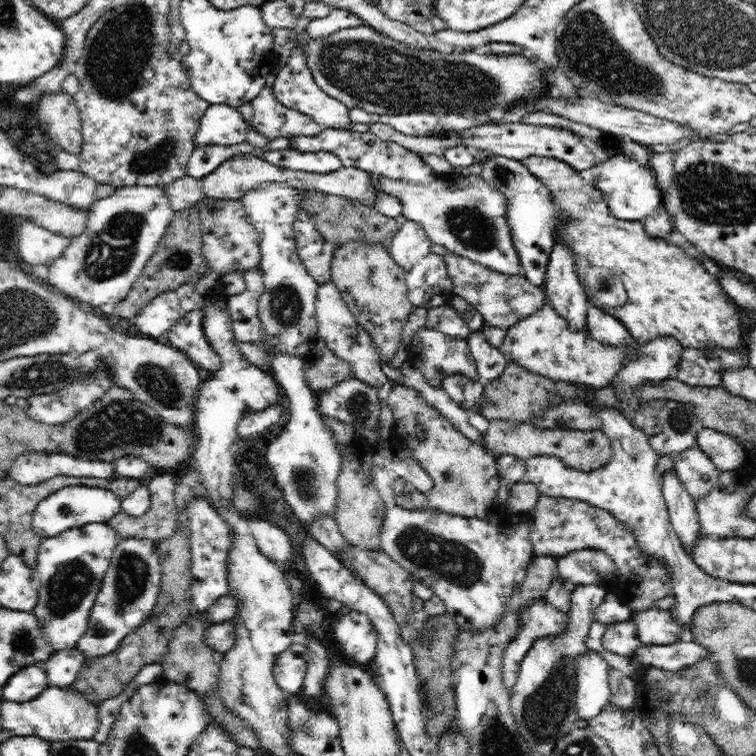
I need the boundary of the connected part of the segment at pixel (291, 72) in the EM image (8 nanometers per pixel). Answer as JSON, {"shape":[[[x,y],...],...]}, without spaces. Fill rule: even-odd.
{"shape":[[[294,47],[292,55],[288,58],[288,63],[277,74],[271,86],[271,92],[275,99],[288,108],[296,109],[302,114],[310,116],[323,128],[335,128],[348,130],[350,128],[349,110],[345,104],[339,100],[328,96],[314,80],[309,66],[306,64],[306,53],[302,47]]]}

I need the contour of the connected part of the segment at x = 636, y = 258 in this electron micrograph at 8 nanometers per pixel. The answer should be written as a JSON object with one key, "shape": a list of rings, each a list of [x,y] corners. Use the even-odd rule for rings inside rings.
{"shape":[[[534,155],[521,161],[550,190],[558,220],[554,228],[554,238],[564,241],[572,249],[576,266],[579,269],[601,266],[610,270],[614,268],[618,272],[618,278],[624,284],[628,300],[624,306],[606,308],[605,313],[620,319],[637,342],[650,342],[651,339],[669,335],[676,338],[677,342],[685,348],[704,351],[710,346],[717,346],[726,350],[746,350],[744,332],[740,327],[740,308],[730,301],[716,277],[710,275],[703,265],[692,259],[676,244],[663,238],[650,236],[646,233],[642,221],[621,221],[616,218],[604,202],[603,193],[596,189],[595,185],[586,184],[580,177],[579,171],[574,170],[573,166],[566,164],[563,160],[550,158],[549,155]]]}

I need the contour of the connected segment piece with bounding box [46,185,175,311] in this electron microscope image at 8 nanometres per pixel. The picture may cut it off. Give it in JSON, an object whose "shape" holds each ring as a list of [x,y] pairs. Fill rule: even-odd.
{"shape":[[[159,185],[115,187],[112,196],[96,200],[94,206],[106,206],[106,210],[89,208],[85,229],[71,238],[66,250],[51,262],[46,281],[57,294],[78,304],[91,304],[98,311],[104,304],[125,300],[165,236],[175,210]]]}

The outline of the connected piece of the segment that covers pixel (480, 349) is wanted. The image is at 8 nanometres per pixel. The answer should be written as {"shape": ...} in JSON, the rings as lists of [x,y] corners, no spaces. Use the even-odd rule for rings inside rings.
{"shape":[[[484,322],[482,329],[471,332],[466,339],[471,355],[476,361],[478,379],[490,382],[496,380],[504,372],[507,362],[500,348],[492,346],[486,339],[484,328],[487,325]]]}

